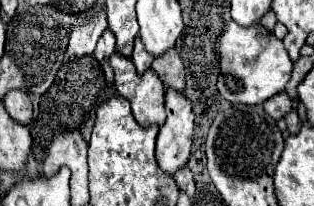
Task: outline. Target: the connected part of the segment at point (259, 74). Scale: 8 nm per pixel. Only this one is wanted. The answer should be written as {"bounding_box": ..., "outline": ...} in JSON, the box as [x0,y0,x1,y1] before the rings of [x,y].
{"bounding_box":[217,21,293,105],"outline":[[[229,21],[227,29],[221,35],[219,53],[221,53],[219,63],[221,73],[217,79],[217,89],[231,103],[261,105],[273,95],[285,91],[285,85],[291,79],[293,63],[289,59],[287,49],[283,47],[283,41],[279,41],[273,33],[269,33],[261,25],[241,27],[235,21]]]}

